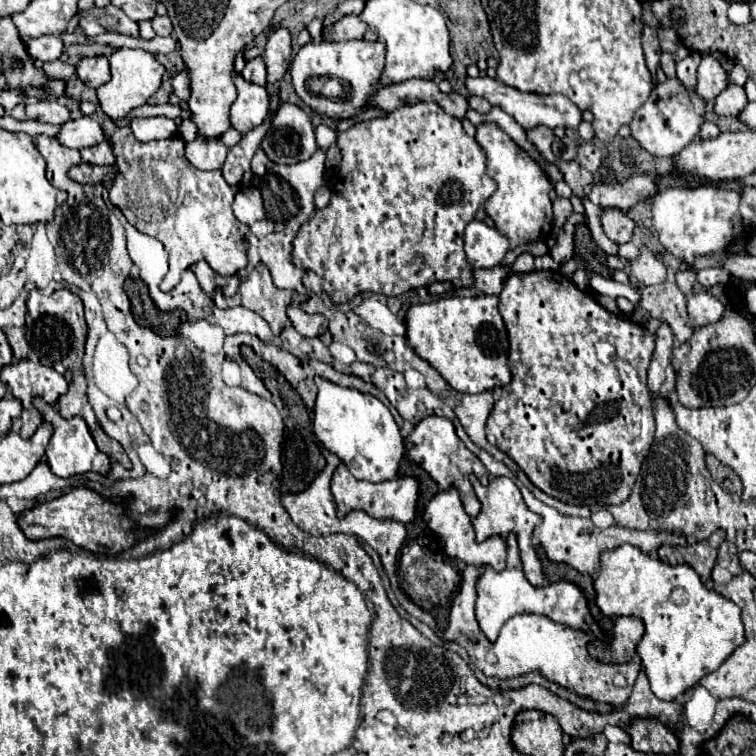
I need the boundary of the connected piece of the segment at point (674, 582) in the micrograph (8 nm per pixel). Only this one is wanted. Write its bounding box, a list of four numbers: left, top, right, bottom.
[595,544,745,702]

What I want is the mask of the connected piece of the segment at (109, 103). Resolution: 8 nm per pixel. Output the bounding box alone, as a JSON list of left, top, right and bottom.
[97,48,165,120]

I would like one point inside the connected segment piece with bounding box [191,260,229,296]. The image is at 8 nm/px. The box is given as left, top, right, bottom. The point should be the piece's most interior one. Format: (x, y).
(210, 281)

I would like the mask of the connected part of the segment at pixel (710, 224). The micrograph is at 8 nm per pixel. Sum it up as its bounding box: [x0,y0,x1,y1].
[653,188,745,262]

